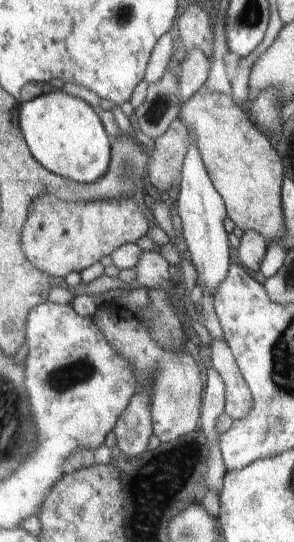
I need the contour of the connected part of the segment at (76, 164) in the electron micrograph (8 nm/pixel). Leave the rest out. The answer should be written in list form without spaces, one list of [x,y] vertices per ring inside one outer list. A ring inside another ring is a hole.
[[[60,90],[21,103],[21,122],[33,154],[45,168],[83,184],[103,178],[113,160],[113,138],[95,107]]]

